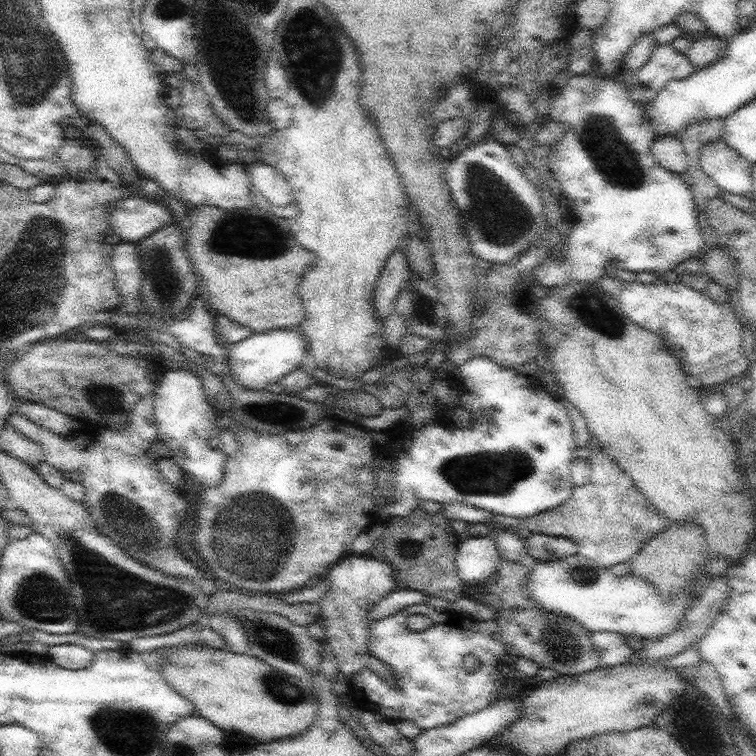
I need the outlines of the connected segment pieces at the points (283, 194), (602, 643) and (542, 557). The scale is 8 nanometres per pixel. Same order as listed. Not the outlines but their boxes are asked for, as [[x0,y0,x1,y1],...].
[[247,162,294,208],[591,632,635,667],[523,533,578,562]]

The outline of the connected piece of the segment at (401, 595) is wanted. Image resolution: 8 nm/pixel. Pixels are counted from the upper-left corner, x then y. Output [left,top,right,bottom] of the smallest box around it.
[369,586,428,620]

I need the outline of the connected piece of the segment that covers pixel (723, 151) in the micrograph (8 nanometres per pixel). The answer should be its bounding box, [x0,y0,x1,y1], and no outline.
[699,138,753,195]

